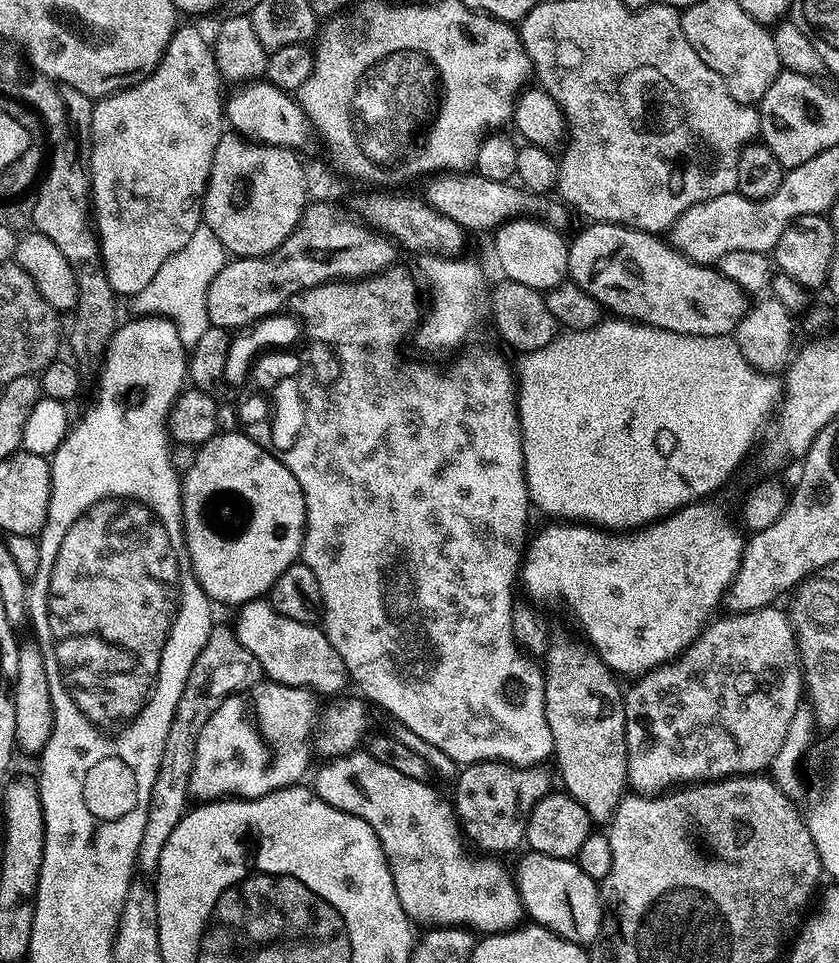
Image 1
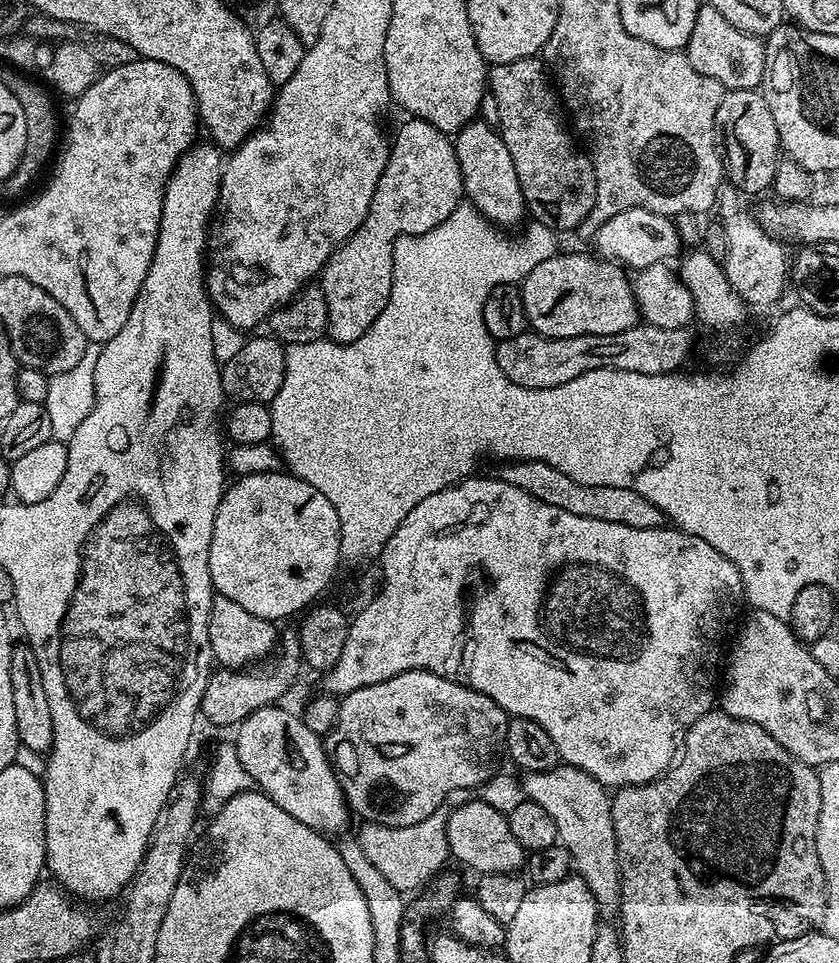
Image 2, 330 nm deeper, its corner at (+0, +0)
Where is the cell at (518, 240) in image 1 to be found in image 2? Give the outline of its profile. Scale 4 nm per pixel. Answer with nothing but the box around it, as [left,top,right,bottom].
[454,118,526,230]

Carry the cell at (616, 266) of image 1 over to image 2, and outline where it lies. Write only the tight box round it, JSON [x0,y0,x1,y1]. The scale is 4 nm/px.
[519,252,640,338]

